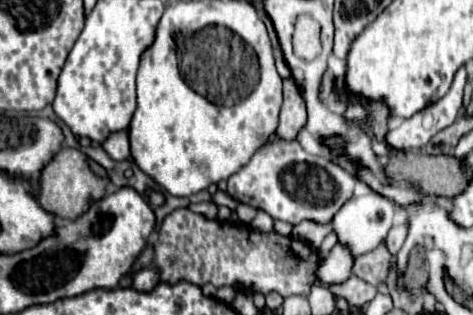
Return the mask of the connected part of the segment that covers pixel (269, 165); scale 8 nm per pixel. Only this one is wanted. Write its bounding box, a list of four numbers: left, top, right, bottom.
[227,137,357,225]

